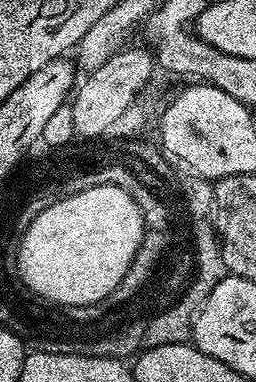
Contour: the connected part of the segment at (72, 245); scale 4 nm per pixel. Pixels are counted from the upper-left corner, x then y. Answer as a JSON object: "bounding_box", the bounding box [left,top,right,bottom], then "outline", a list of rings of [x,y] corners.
{"bounding_box":[17,187,146,306],"outline":[[[91,187],[40,211],[19,239],[17,273],[26,291],[58,306],[96,305],[119,284],[146,232],[145,221],[122,188]]]}

